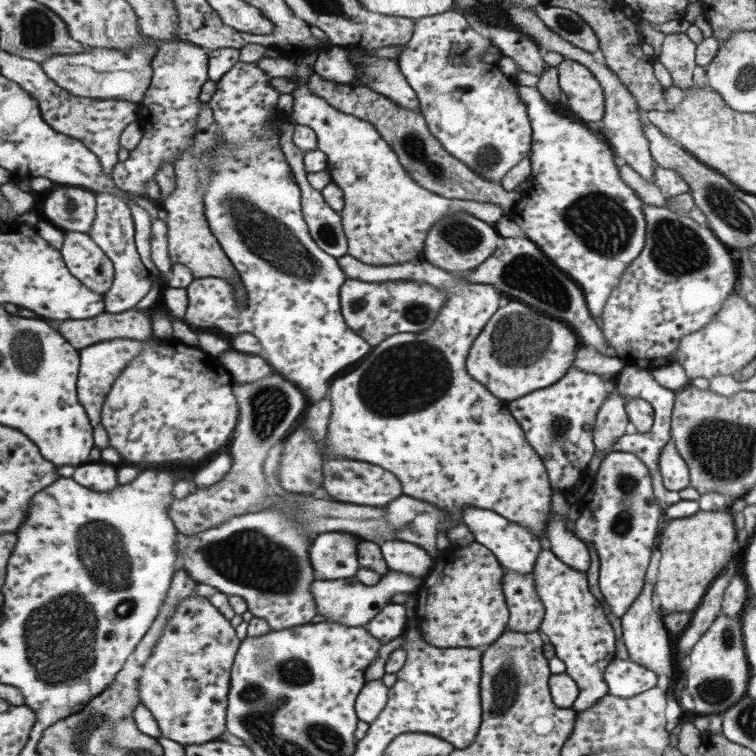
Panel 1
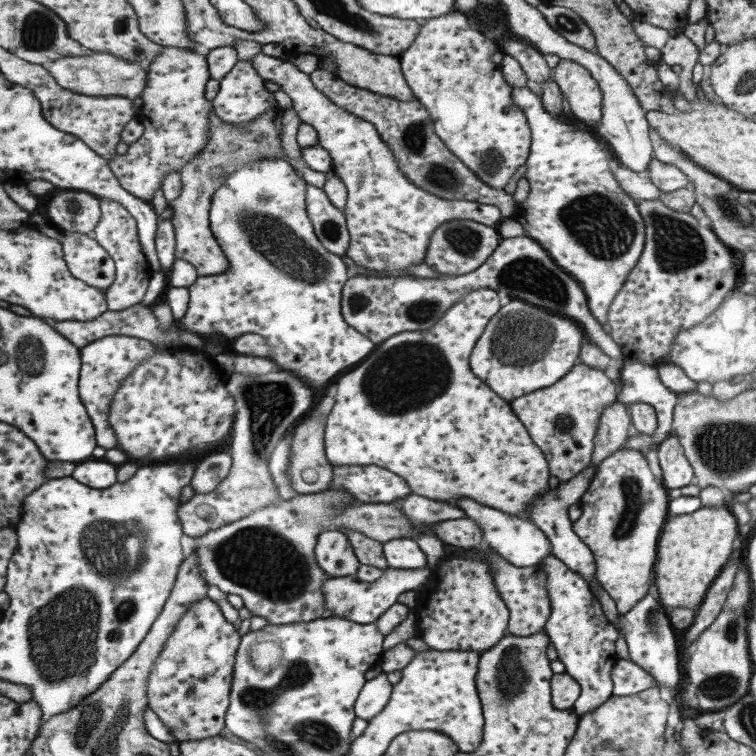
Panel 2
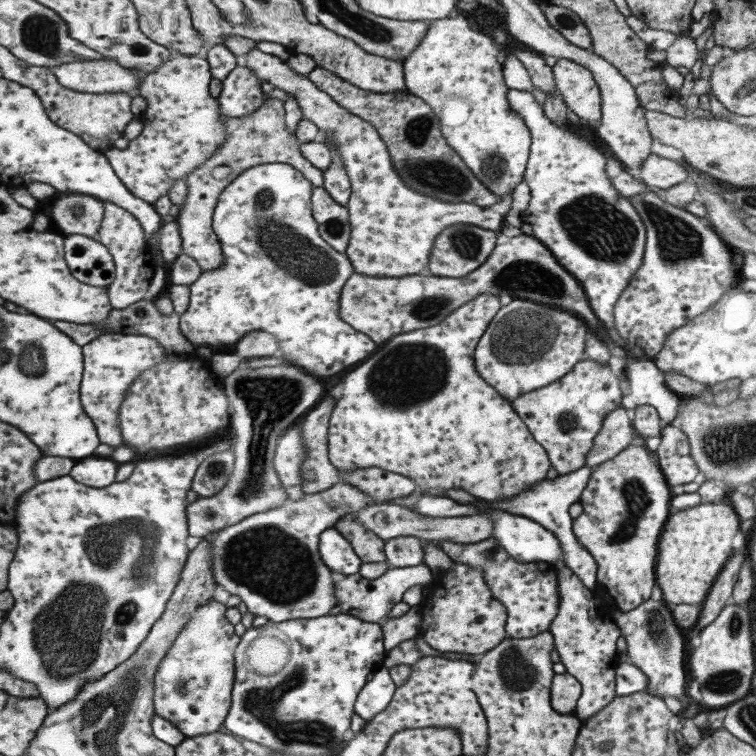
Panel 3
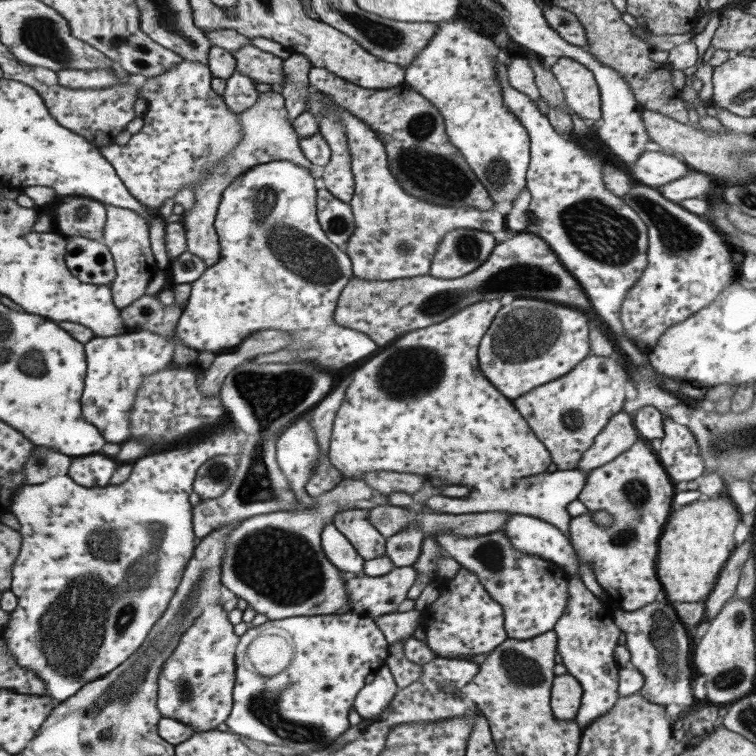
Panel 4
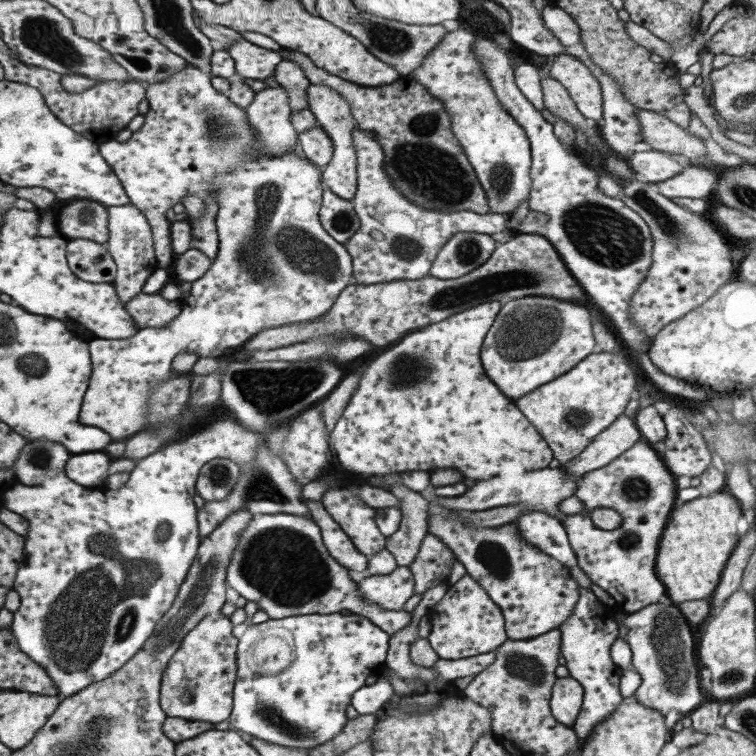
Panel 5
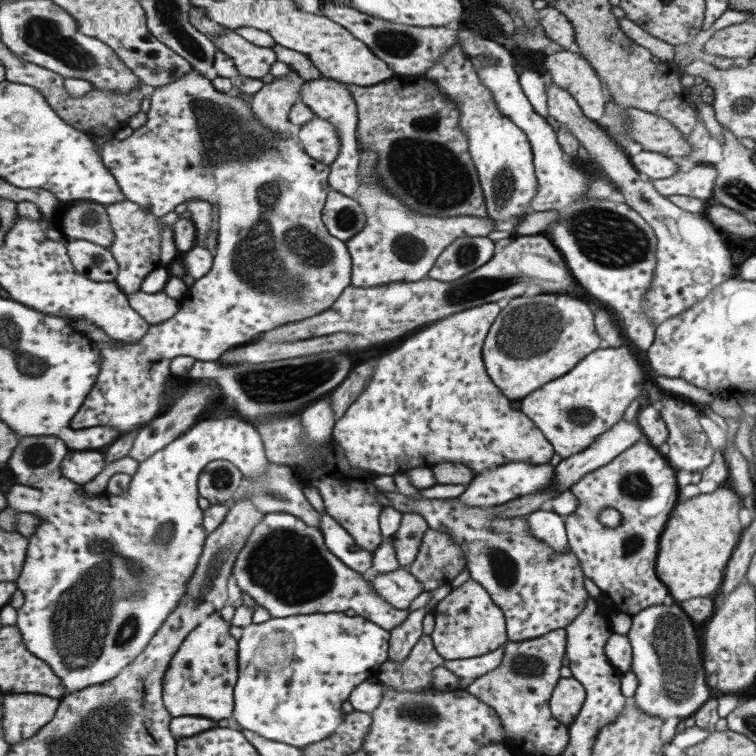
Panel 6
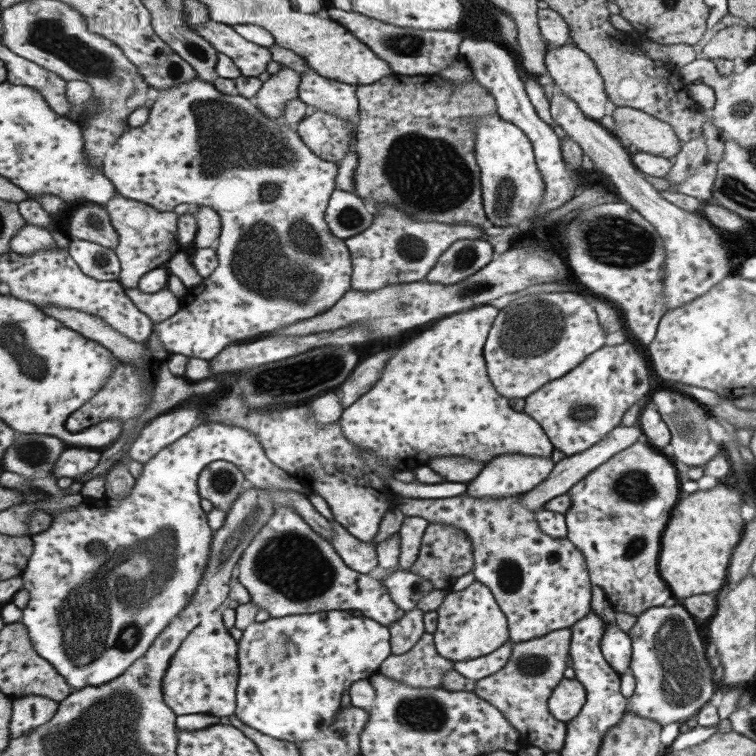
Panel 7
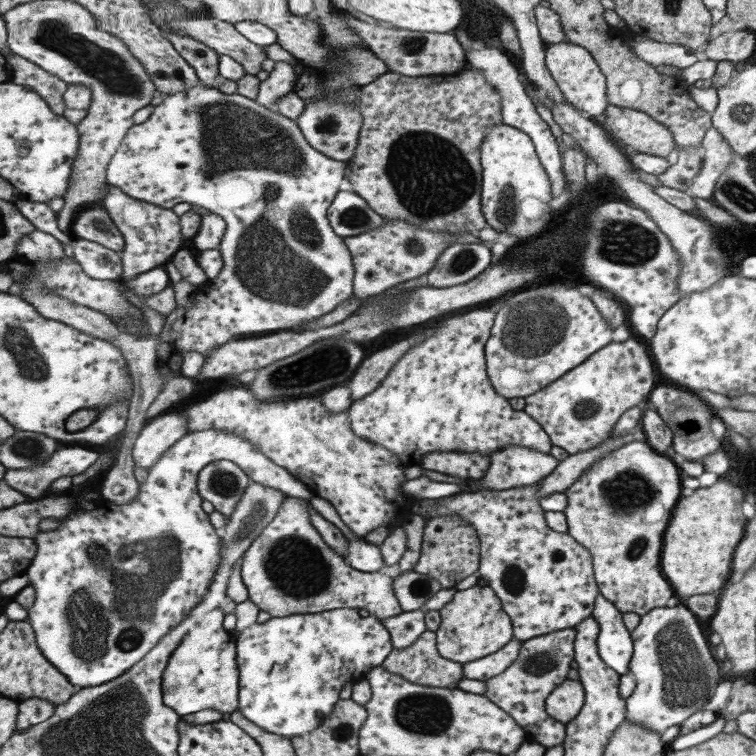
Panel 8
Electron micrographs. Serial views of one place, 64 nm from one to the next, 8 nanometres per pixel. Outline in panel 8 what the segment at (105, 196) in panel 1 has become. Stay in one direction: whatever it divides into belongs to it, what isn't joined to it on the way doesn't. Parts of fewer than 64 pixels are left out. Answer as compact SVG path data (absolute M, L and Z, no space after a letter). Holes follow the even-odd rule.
M109 184L109 192L100 205L108 211L125 236L125 249L121 253L124 261L123 283L135 280L139 274L165 266L181 249L185 236L180 226L180 216L173 209L164 209L155 203L131 198L115 184Z

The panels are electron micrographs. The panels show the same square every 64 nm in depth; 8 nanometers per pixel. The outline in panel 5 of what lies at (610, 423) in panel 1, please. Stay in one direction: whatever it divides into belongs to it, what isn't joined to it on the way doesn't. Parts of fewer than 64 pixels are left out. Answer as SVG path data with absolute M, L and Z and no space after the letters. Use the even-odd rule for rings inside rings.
M621 413L605 430L593 437L576 459L561 465L561 469L581 478L585 473L609 464L639 440L641 436L634 419Z

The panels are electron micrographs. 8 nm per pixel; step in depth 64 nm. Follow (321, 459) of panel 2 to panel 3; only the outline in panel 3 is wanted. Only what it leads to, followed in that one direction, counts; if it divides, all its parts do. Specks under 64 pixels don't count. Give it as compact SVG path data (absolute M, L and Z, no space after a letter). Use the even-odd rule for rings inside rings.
M327 395L301 424L303 442L309 454L301 465L301 484L305 494L317 494L341 482L341 474L329 458L329 427L335 405L337 401Z

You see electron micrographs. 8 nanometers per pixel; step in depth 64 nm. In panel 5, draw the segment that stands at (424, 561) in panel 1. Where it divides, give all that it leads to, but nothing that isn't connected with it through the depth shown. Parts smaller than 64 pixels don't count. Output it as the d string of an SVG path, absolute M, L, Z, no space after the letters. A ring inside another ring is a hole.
M395 486L390 491L401 500L403 521L399 530L393 536L388 537L386 548L389 548L389 552L395 556L399 567L409 567L416 562L424 538L431 532L429 510L432 508L432 503L425 500L421 492L415 492L413 488Z

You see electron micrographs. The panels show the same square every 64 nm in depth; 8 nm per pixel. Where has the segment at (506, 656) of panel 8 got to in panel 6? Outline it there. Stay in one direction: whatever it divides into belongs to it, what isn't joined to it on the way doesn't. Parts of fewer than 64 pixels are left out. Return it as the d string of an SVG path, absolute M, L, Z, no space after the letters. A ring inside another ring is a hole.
M499 648L496 651L490 652L488 655L476 656L475 658L466 658L459 660L447 660L445 659L445 670L451 670L455 676L463 678L463 680L469 679L472 683L479 677L489 673L491 669L499 667L501 661L503 661L503 655L505 655L505 648Z

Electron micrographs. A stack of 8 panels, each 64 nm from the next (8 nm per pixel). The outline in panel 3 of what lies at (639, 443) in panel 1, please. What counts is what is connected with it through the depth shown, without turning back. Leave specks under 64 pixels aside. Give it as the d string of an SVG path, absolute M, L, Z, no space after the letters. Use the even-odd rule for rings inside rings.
M626 356L625 360L623 374L629 376L629 389L621 406L652 406L659 416L660 426L669 424L676 416L680 401L678 395L669 391L664 384L663 372L645 358Z

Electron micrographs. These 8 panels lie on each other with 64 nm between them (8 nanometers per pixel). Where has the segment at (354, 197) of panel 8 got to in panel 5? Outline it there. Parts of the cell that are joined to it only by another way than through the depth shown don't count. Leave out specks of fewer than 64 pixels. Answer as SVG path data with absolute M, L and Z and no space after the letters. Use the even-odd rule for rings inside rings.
M325 188L324 206L321 207L320 214L320 220L329 234L343 245L349 243L349 239L361 227L356 205L351 200L337 196L337 193L329 188Z

